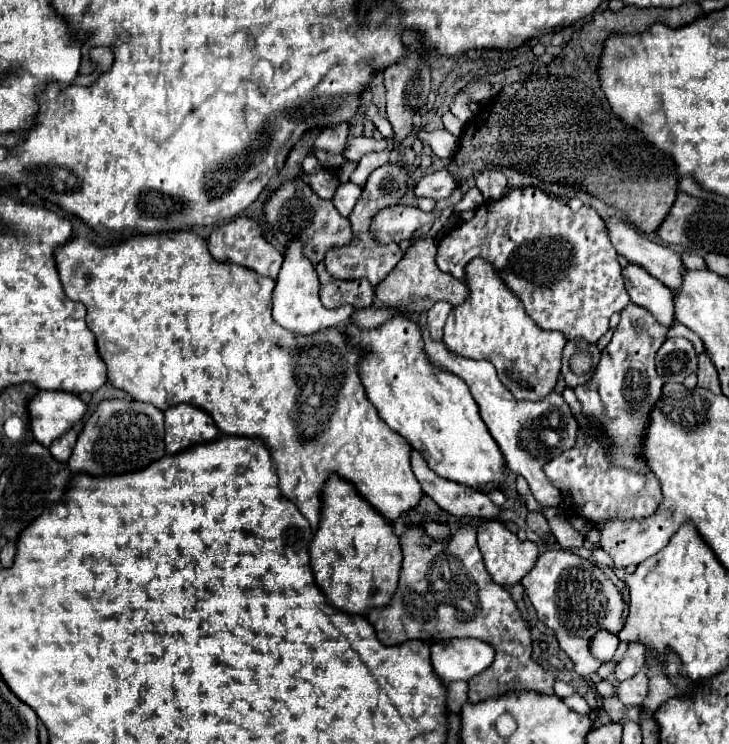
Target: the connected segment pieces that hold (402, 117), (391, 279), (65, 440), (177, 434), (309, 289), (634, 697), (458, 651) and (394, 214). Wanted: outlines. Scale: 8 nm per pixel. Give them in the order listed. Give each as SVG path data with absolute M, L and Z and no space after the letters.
M413 33L403 35L403 43L413 51L407 59L399 61L397 65L391 65L383 77L385 77L385 89L387 89L387 119L395 129L395 139L405 139L413 131L413 115L417 113L419 107L427 103L427 97L431 93L431 77L429 69L423 63L423 57L417 53L419 49L419 39Z
M417 239L413 247L407 249L399 265L395 265L395 269L385 277L385 281L377 285L375 289L377 303L405 309L409 313L427 313L437 301L447 301L453 307L467 301L469 299L467 283L443 273L435 263L435 253L437 253L435 239Z
M67 431L59 441L53 441L53 443L51 443L49 451L51 451L51 455L53 455L57 461L67 463L69 455L71 455L71 451L73 451L73 447L75 447L75 441L77 441L77 433L75 433L75 431Z
M181 403L165 411L165 449L179 453L195 443L209 443L219 437L213 419L199 407Z
M293 241L293 245L285 253L285 261L277 275L277 285L273 289L273 319L295 335L311 335L325 329L341 329L353 311L355 309L351 305L339 309L323 307L323 303L319 301L319 279L315 267L307 257L303 257L301 243Z
M637 673L635 677L619 683L619 687L617 687L617 695L619 695L621 703L627 707L641 705L647 691L649 691L649 679L645 673Z
M449 639L433 643L433 669L443 683L467 681L495 659L495 649L481 639Z
M395 205L381 209L371 221L371 235L379 243L399 243L417 237L423 229L431 227L433 215L417 207Z

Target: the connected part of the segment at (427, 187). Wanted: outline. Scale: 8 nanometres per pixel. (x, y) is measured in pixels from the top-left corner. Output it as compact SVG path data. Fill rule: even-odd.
M435 171L425 175L413 189L415 197L429 197L429 199L445 199L457 187L455 179L447 171Z

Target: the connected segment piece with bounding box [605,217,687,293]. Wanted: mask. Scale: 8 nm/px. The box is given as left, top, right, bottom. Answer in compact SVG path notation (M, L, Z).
M605 219L607 221L607 227L609 227L609 237L611 237L611 243L615 245L615 249L619 251L619 255L623 255L629 263L635 263L639 267L643 267L647 273L651 273L655 279L659 279L663 285L667 285L671 291L679 291L681 289L681 283L683 283L683 275L687 273L687 267L683 265L681 257L669 249L667 245L661 245L661 243L655 243L651 239L647 239L645 235L641 235L635 227L631 227L629 223L621 221L621 219Z

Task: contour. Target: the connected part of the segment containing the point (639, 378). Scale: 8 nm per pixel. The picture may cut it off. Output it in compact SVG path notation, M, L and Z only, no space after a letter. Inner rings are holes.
M629 303L621 311L621 323L609 345L601 351L601 361L595 367L593 377L575 387L587 427L577 431L575 447L553 457L543 467L547 479L571 499L569 511L591 525L615 519L637 521L651 517L663 501L661 481L647 467L643 443L651 409L663 391L663 379L655 371L655 353L663 345L665 333L667 329L663 329L647 309ZM637 319L643 319L643 327L633 325ZM603 439L609 441L607 449L603 447Z

